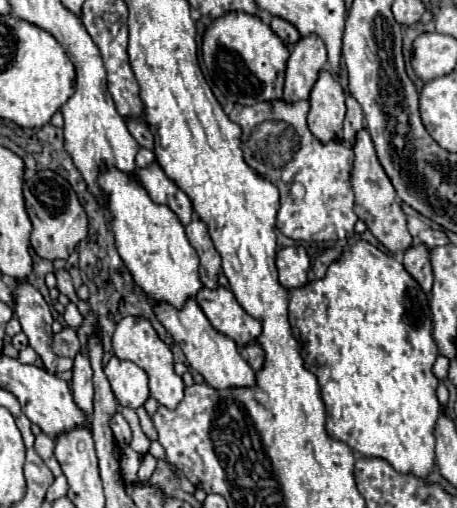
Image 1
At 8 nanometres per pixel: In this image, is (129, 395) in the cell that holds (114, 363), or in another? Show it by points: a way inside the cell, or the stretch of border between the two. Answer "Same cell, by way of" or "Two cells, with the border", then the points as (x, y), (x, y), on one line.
Same cell, by way of (118, 372), (130, 383)

